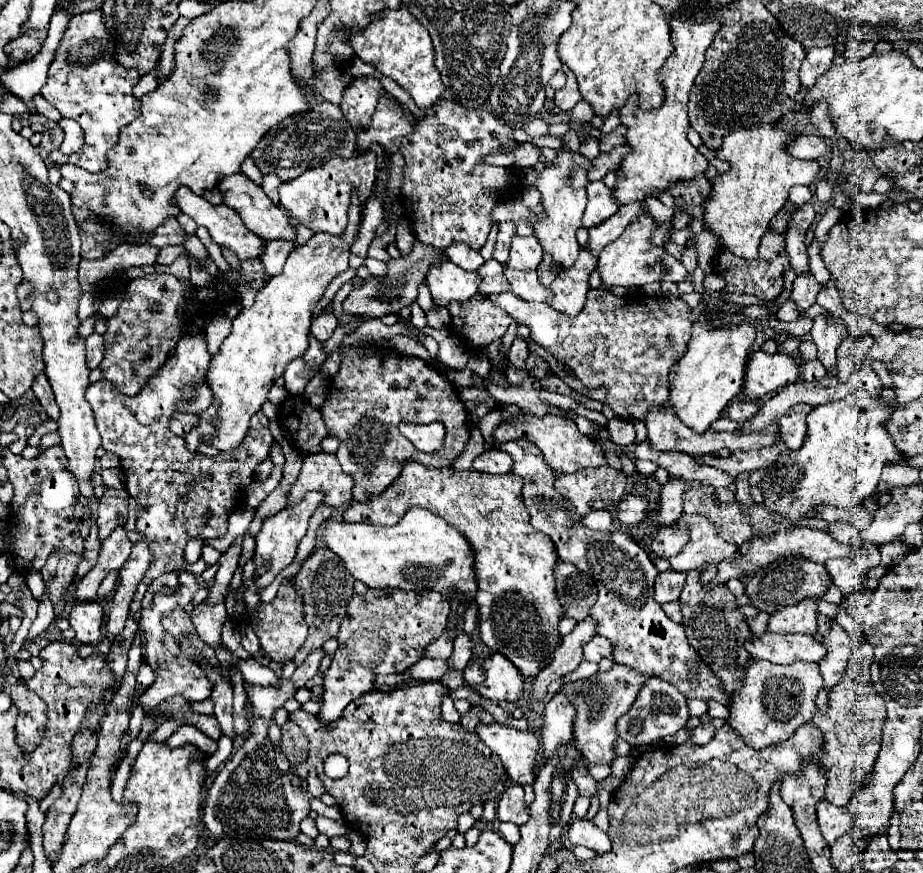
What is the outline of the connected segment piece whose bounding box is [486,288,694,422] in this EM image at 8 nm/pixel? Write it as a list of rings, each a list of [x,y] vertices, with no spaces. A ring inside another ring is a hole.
[[[594,288],[588,290],[586,304],[576,316],[566,316],[552,306],[524,302],[512,292],[490,294],[486,298],[528,326],[532,340],[566,362],[588,390],[604,386],[606,404],[616,416],[636,422],[644,420],[654,406],[672,406],[670,374],[688,348],[694,322],[690,306],[680,298],[646,294],[630,294],[624,298]]]

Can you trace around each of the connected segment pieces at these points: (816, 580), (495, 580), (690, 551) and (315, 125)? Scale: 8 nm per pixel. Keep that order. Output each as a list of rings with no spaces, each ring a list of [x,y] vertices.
[[[790,556],[790,558],[778,558],[774,562],[770,562],[768,566],[762,566],[760,570],[756,570],[754,574],[744,574],[740,576],[740,580],[746,586],[746,594],[750,596],[752,606],[756,606],[762,612],[774,614],[776,610],[800,602],[804,598],[814,598],[814,596],[822,596],[828,588],[830,588],[830,576],[824,568],[824,564],[818,562],[810,562],[808,558],[802,556]]]
[[[406,460],[402,466],[400,476],[378,496],[372,496],[366,502],[352,500],[350,506],[344,510],[342,520],[344,522],[366,522],[366,524],[380,524],[380,526],[392,526],[404,510],[412,506],[426,508],[438,516],[442,516],[446,522],[452,522],[460,532],[466,534],[470,540],[474,554],[476,554],[476,578],[480,582],[480,590],[476,594],[476,604],[480,612],[480,638],[482,642],[492,650],[504,654],[522,676],[534,678],[544,666],[548,666],[548,658],[552,658],[552,652],[556,650],[556,644],[562,640],[556,626],[562,618],[560,602],[556,602],[554,592],[554,566],[558,562],[554,542],[534,530],[530,526],[530,516],[522,502],[522,486],[524,478],[508,472],[508,474],[486,474],[486,472],[458,472],[452,468],[428,468],[420,462]]]
[[[682,514],[680,524],[690,526],[690,542],[676,558],[668,560],[672,564],[672,570],[688,572],[688,570],[704,568],[706,564],[702,582],[708,584],[710,580],[714,580],[720,562],[730,558],[734,560],[736,556],[740,556],[740,548],[720,538],[710,518],[704,518],[702,514]]]
[[[322,102],[320,106],[316,106],[316,110],[288,116],[272,130],[268,130],[268,134],[264,134],[264,138],[252,150],[250,158],[262,174],[276,174],[280,180],[286,182],[300,176],[308,168],[320,166],[320,162],[326,162],[326,158],[352,156],[354,152],[356,134],[348,126],[348,120],[344,118],[340,106],[332,102]]]

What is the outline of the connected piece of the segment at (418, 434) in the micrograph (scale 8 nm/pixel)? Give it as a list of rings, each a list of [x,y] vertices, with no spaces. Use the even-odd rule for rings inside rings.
[[[402,422],[400,432],[412,440],[412,444],[422,452],[436,452],[444,444],[444,424],[432,422],[432,424],[412,424]]]

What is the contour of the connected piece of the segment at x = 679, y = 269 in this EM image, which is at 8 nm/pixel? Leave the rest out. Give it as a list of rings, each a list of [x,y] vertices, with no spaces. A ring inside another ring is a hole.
[[[650,214],[638,216],[634,222],[628,224],[628,228],[622,232],[618,240],[614,240],[608,248],[604,248],[598,256],[598,272],[604,280],[604,288],[608,286],[644,286],[650,282],[684,282],[688,276],[688,270],[680,260],[676,260],[670,252],[666,252],[662,246],[656,246],[652,242],[652,232],[656,230],[656,222]]]

